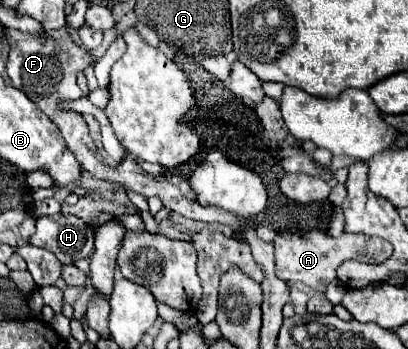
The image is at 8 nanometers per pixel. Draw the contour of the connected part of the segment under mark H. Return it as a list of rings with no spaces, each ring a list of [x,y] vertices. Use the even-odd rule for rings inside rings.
[[[44,215],[36,219],[36,233],[30,243],[52,251],[66,265],[94,251],[94,229],[76,215]]]

